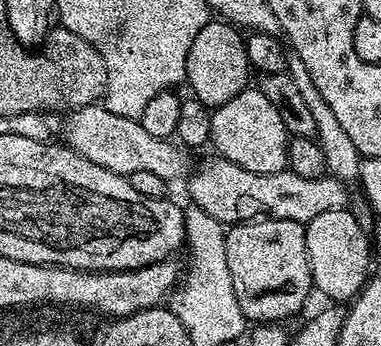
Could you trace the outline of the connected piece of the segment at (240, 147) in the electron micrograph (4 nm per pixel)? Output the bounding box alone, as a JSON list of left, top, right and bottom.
[210,87,290,173]

